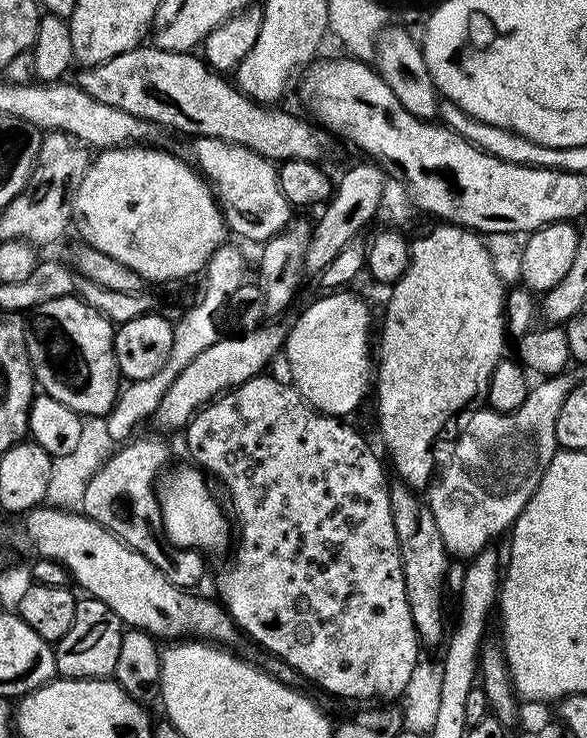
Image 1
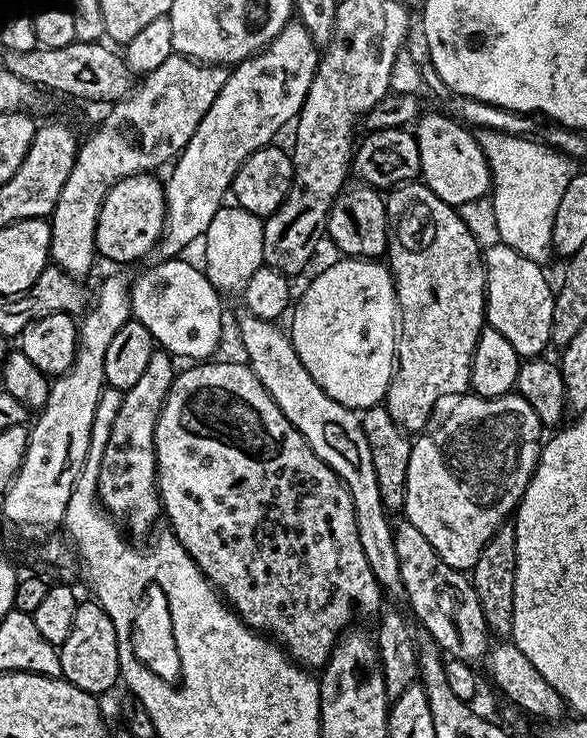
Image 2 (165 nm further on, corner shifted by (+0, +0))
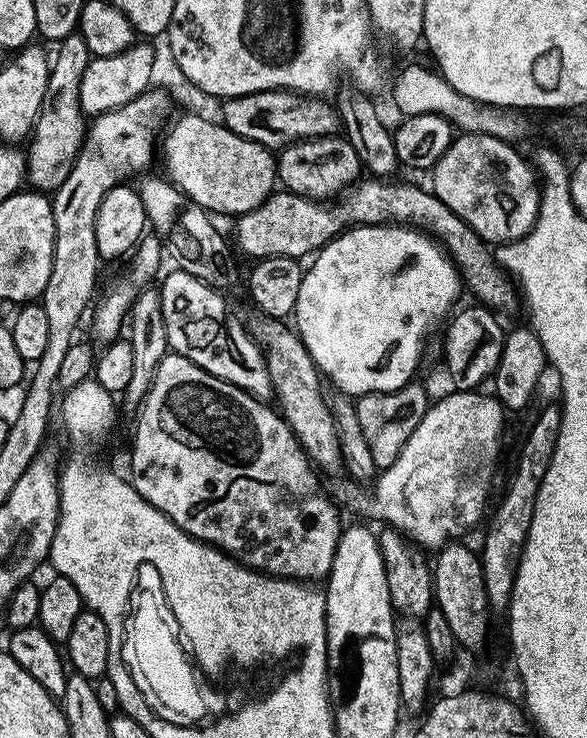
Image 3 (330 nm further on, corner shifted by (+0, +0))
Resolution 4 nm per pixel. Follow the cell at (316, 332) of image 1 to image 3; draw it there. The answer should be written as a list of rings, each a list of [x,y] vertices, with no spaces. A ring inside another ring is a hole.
[[[369,224],[367,226],[353,226],[334,237],[328,244],[324,245],[319,252],[315,253],[312,265],[307,265],[302,286],[298,286],[298,302],[294,313],[295,331],[298,333],[305,350],[315,362],[316,367],[323,379],[328,380],[336,388],[341,388],[343,395],[348,398],[359,398],[368,396],[372,392],[393,392],[404,388],[413,379],[416,367],[420,364],[420,351],[424,348],[424,331],[432,328],[440,319],[453,311],[452,303],[462,292],[462,277],[452,262],[452,257],[444,251],[443,247],[431,235],[417,230],[411,226],[381,226]]]

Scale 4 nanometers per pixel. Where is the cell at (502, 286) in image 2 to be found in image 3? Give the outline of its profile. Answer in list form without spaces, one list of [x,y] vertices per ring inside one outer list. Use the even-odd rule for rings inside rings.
[[[380,178],[361,179],[355,186],[347,189],[331,206],[324,202],[310,200],[306,196],[296,196],[287,190],[273,191],[268,201],[262,206],[250,210],[235,221],[236,240],[240,243],[241,250],[246,255],[252,256],[251,258],[263,258],[266,256],[295,256],[297,258],[304,258],[307,252],[309,254],[319,252],[334,237],[339,236],[341,232],[353,226],[367,226],[369,224],[379,224],[381,226],[391,224],[396,226],[408,225],[417,230],[423,229],[425,233],[434,234],[435,239],[439,241],[444,251],[452,257],[452,262],[456,265],[467,291],[469,288],[480,299],[477,301],[481,305],[487,306],[492,310],[501,310],[500,308],[510,307],[515,302],[516,296],[518,300],[518,292],[514,287],[513,281],[510,279],[509,273],[496,263],[496,257],[490,251],[486,241],[465,220],[458,218],[458,214],[454,214],[454,210],[450,210],[445,206],[438,199],[435,192],[431,190],[423,192],[422,189],[415,188],[412,184],[392,183],[396,182],[385,182]]]

